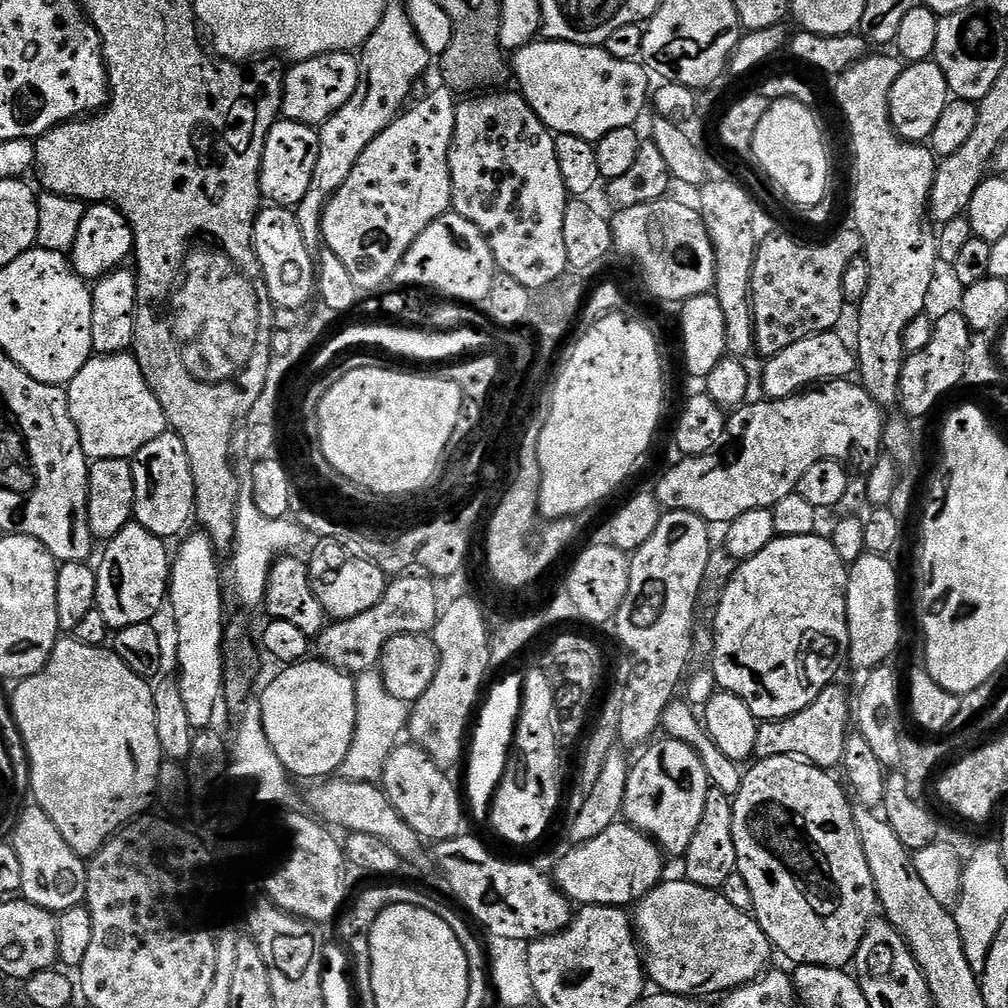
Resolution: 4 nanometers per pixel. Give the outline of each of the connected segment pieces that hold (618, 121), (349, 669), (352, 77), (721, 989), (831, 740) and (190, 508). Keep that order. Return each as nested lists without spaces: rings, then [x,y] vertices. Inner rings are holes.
[[[540,38],[525,48],[516,49],[510,60],[510,68],[514,80],[520,83],[519,95],[524,97],[534,114],[538,114],[540,121],[553,134],[574,134],[574,138],[593,142],[601,140],[610,134],[610,130],[633,127],[637,123],[635,120],[644,112],[644,104],[646,108],[650,100],[650,76],[643,63],[614,58],[600,46]]]
[[[400,574],[389,579],[383,598],[368,610],[362,610],[362,614],[325,623],[314,637],[315,655],[343,672],[359,674],[379,665],[381,650],[390,638],[398,634],[422,636],[431,633],[438,617],[436,588],[432,585],[435,583],[424,574],[408,575],[412,574]]]
[[[351,51],[327,52],[321,56],[311,56],[309,60],[293,63],[284,73],[284,97],[280,103],[283,119],[299,124],[319,126],[325,124],[331,116],[354,94],[360,77],[360,61]]]
[[[687,878],[679,879],[665,879],[640,897],[635,905],[634,931],[642,949],[647,979],[651,983],[653,980],[659,991],[679,996],[704,994],[700,992],[723,994],[755,980],[769,967],[768,959],[774,956],[772,944],[766,938],[762,926],[758,926],[755,916],[751,911],[738,910],[738,906],[726,899],[723,891],[703,888],[692,884]]]
[[[837,686],[822,691],[798,714],[784,720],[766,720],[756,725],[755,755],[795,756],[818,768],[832,770],[844,759],[844,737],[850,726],[850,696]],[[848,726],[848,729],[846,729]]]
[[[165,430],[154,438],[154,442],[146,442],[146,446],[136,452],[130,463],[134,474],[132,515],[135,523],[146,526],[146,530],[155,536],[179,537],[185,531],[183,528],[193,523],[196,510],[194,474],[190,474],[190,458],[186,458],[182,438],[178,438],[174,431]]]

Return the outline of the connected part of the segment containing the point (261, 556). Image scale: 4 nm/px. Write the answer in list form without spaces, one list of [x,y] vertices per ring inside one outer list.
[[[251,479],[240,481],[240,505],[236,507],[236,543],[230,549],[232,555],[232,588],[236,596],[248,608],[260,608],[266,594],[266,582],[270,576],[273,560],[278,554],[288,554],[295,544],[306,539],[306,532],[292,518],[271,520],[254,506]]]

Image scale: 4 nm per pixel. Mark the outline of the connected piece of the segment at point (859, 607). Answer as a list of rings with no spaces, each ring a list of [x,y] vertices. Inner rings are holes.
[[[863,555],[857,558],[857,560],[848,568],[848,587],[844,593],[844,601],[846,602],[846,618],[848,619],[848,647],[846,649],[846,660],[853,664],[856,668],[864,668],[863,670],[871,670],[873,668],[879,668],[887,665],[888,660],[896,652],[896,647],[900,644],[900,592],[896,589],[896,572],[892,569],[893,561],[886,556],[870,556]]]

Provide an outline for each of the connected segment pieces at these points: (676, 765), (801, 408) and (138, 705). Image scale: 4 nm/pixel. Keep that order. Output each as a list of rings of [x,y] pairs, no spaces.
[[[660,738],[649,743],[641,752],[644,753],[631,761],[628,770],[623,819],[638,831],[651,836],[669,857],[683,857],[686,846],[690,846],[690,838],[694,838],[694,830],[698,830],[698,822],[702,822],[702,810],[706,806],[706,794],[710,787],[706,770],[694,749],[678,740]]]
[[[848,378],[830,380],[811,390],[801,390],[794,396],[787,396],[784,400],[765,399],[764,404],[748,402],[737,407],[726,420],[726,435],[722,440],[724,456],[685,456],[661,474],[660,481],[654,487],[654,495],[661,509],[669,512],[686,510],[698,514],[709,525],[727,526],[734,518],[755,508],[770,510],[786,494],[795,492],[798,478],[802,478],[806,466],[819,460],[847,461],[853,469],[872,468],[882,452],[882,431],[886,422],[880,418],[881,405],[870,398],[863,386],[852,382]]]
[[[61,638],[56,641],[54,650],[46,662],[46,666],[38,674],[27,676],[15,685],[16,693],[12,696],[11,719],[20,727],[24,745],[28,747],[28,767],[30,769],[30,792],[34,802],[46,814],[50,814],[50,822],[58,826],[58,834],[66,838],[66,846],[82,857],[90,858],[110,837],[116,835],[125,824],[141,815],[144,803],[156,796],[156,783],[160,763],[166,758],[164,751],[158,746],[158,730],[154,730],[154,688],[145,677],[134,674],[122,658],[108,646],[90,646],[78,642],[74,638]]]

